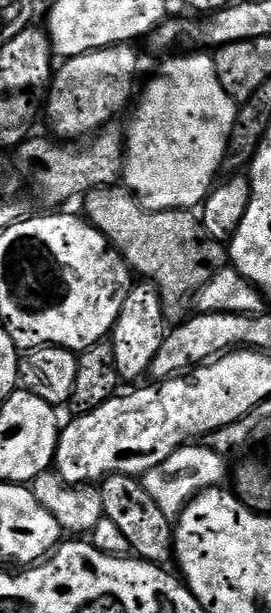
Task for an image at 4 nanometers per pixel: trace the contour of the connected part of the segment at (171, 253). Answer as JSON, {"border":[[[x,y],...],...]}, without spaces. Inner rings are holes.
{"border":[[[118,184],[89,190],[84,195],[85,202],[86,221],[90,222],[116,247],[135,275],[142,274],[138,276],[158,289],[167,323],[185,322],[192,313],[194,298],[202,291],[204,284],[208,284],[208,280],[212,280],[212,276],[216,276],[216,272],[220,272],[222,267],[227,265],[227,247],[217,242],[212,236],[208,236],[202,219],[197,213],[188,210],[146,210],[129,190]]]}

